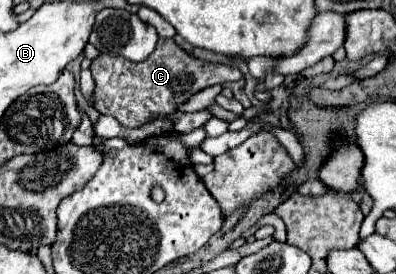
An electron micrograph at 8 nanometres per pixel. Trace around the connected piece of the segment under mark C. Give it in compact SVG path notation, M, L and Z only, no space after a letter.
M160 37L152 55L140 63L130 63L126 59L98 55L92 59L92 77L96 83L94 89L94 107L102 115L112 115L122 127L142 127L158 117L172 115L180 105L184 105L194 93L216 85L218 81L230 83L242 77L238 67L216 65L200 61L184 53L172 39Z

